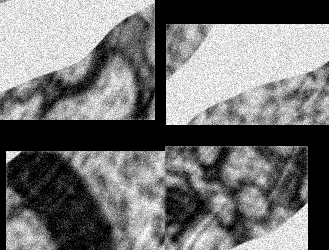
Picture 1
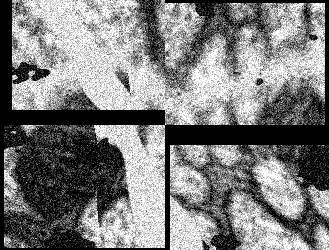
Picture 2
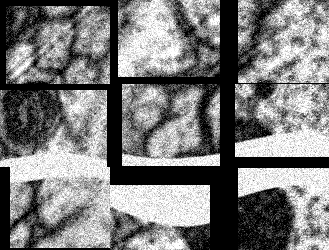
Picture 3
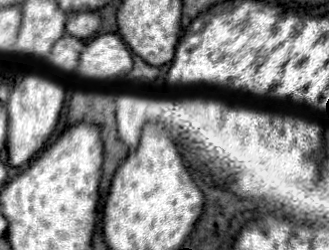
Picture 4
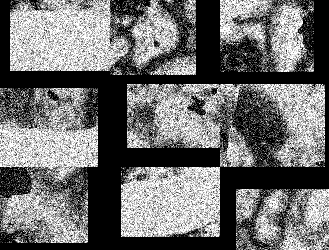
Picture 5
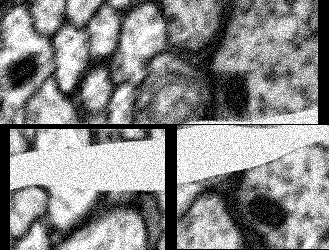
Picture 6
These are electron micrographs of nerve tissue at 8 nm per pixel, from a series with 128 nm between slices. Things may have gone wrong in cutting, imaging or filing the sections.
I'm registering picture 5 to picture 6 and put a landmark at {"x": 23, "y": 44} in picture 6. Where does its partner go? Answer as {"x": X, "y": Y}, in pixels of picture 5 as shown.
{"x": 234, "y": 36}

